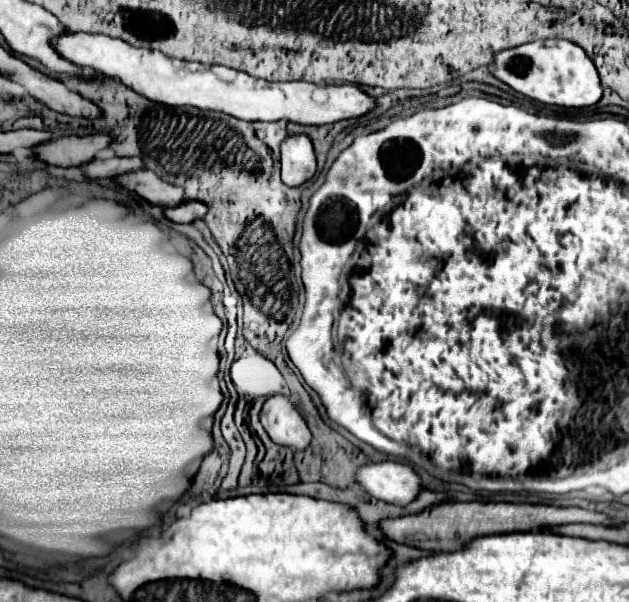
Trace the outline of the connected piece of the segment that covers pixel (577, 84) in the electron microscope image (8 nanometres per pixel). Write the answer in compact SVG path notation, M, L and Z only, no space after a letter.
M538 39L538 41L530 41L512 49L504 49L500 53L494 55L494 63L492 63L492 75L504 83L508 83L514 91L536 99L540 103L546 105L560 105L560 107L588 107L600 101L602 97L602 87L600 87L600 79L598 79L598 71L592 63L592 59L586 55L586 51L568 41L568 39Z

